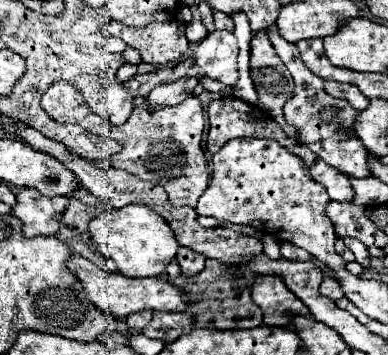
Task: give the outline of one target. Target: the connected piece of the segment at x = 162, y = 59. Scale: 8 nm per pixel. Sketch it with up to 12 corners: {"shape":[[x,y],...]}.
{"shape":[[109,20],[103,30],[165,66],[189,50],[177,22],[129,28]]}

